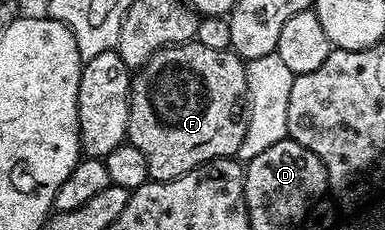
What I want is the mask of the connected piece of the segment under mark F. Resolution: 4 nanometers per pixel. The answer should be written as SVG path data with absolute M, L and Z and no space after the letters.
M194 41L172 43L170 47L152 50L144 58L138 70L131 75L126 142L141 149L148 180L156 183L173 181L195 167L202 167L213 159L226 159L238 152L245 126L246 71L244 60L234 51L208 49Z

